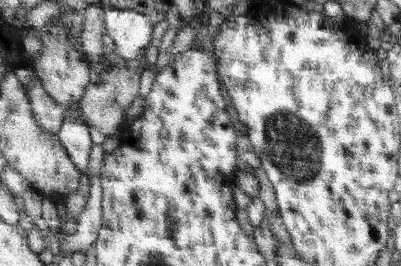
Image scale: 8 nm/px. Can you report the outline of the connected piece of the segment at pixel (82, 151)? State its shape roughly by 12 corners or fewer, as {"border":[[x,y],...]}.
{"border":[[68,115],[59,136],[84,173],[94,149],[88,125]]}

